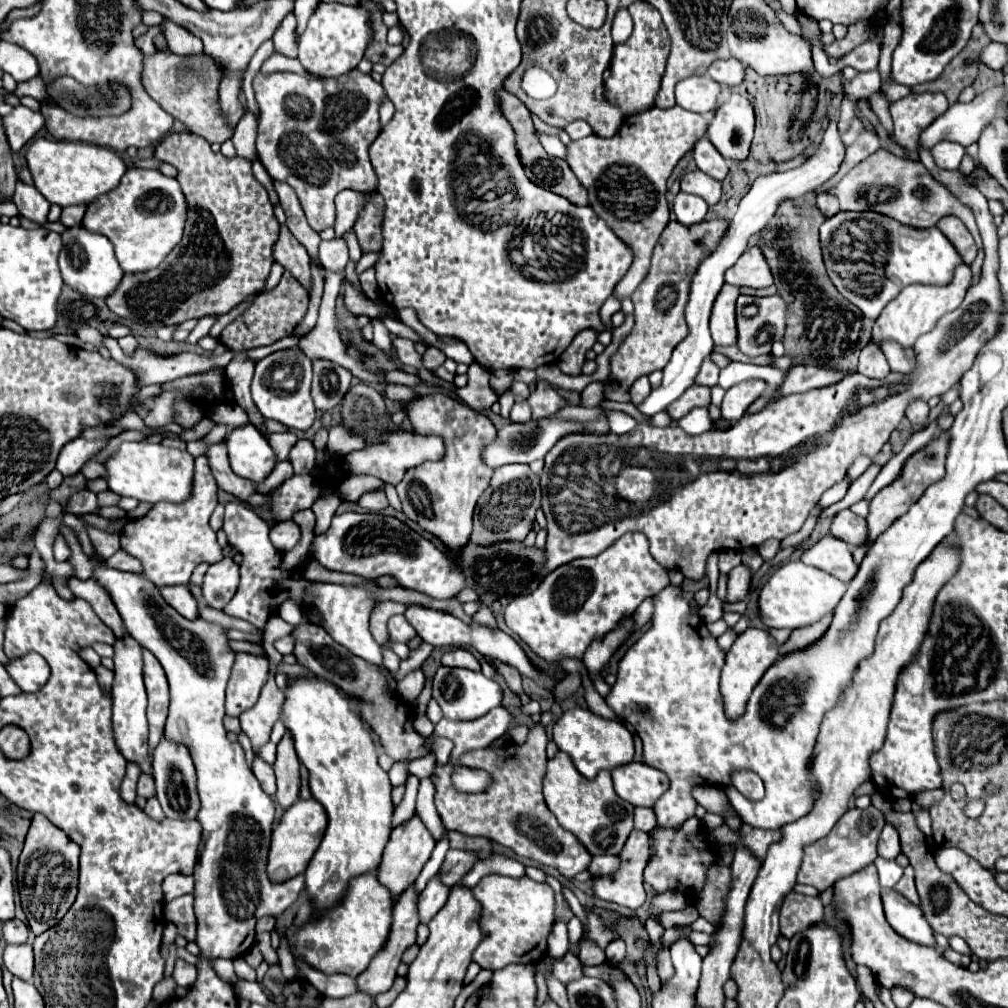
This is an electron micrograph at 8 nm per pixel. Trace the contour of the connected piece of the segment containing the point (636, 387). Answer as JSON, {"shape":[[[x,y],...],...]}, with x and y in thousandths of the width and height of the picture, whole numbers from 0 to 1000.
{"shape":[[[638,372],[638,374],[634,374],[634,376],[626,382],[626,388],[624,388],[626,400],[632,402],[634,398],[638,398],[638,394],[640,394],[642,390],[646,390],[646,382],[644,382],[644,376]]]}

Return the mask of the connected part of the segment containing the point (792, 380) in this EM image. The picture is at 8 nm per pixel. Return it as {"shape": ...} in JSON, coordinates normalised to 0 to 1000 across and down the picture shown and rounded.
{"shape":[[[787,362],[777,376],[777,382],[773,386],[765,388],[765,398],[777,394],[777,392],[787,392],[787,390],[799,390],[805,386],[820,384],[830,380],[838,370],[830,370],[824,366],[816,366],[811,362]]]}

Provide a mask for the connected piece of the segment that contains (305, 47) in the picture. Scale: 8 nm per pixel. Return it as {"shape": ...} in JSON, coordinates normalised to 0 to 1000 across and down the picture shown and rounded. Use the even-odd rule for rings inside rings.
{"shape":[[[318,3],[309,15],[303,33],[297,41],[297,61],[299,64],[316,76],[336,76],[354,66],[360,59],[364,43],[372,35],[368,13],[358,5],[338,5],[338,3]]]}

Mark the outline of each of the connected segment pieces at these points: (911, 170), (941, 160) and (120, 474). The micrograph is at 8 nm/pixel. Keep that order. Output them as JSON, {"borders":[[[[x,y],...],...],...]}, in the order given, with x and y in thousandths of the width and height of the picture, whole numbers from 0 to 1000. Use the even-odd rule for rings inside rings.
{"borders":[[[[872,148],[866,154],[862,154],[858,160],[854,160],[850,166],[846,166],[830,182],[830,186],[824,188],[824,191],[828,191],[832,195],[834,207],[860,209],[862,207],[862,199],[860,199],[862,188],[878,188],[878,186],[886,188],[886,195],[882,195],[876,201],[866,201],[864,203],[866,209],[876,211],[880,215],[886,215],[898,223],[908,223],[908,225],[926,225],[934,215],[947,213],[959,223],[969,245],[975,247],[973,245],[973,233],[969,229],[967,213],[963,211],[963,205],[955,203],[943,189],[939,189],[938,184],[932,184],[932,180],[924,178],[924,172],[920,172],[920,168],[916,168],[914,160],[898,160],[898,158],[892,158],[886,152],[878,150],[878,148]],[[963,223],[965,223],[965,227],[963,227]]],[[[932,140],[926,148],[924,148],[926,156],[928,156],[928,162],[934,166],[934,168],[951,168],[953,164],[953,158],[957,154],[957,148],[955,144],[951,142],[945,142],[945,140]]],[[[122,439],[114,453],[104,457],[108,485],[120,493],[132,493],[144,499],[182,499],[189,493],[193,459],[188,447],[168,445],[150,439]]]]}

